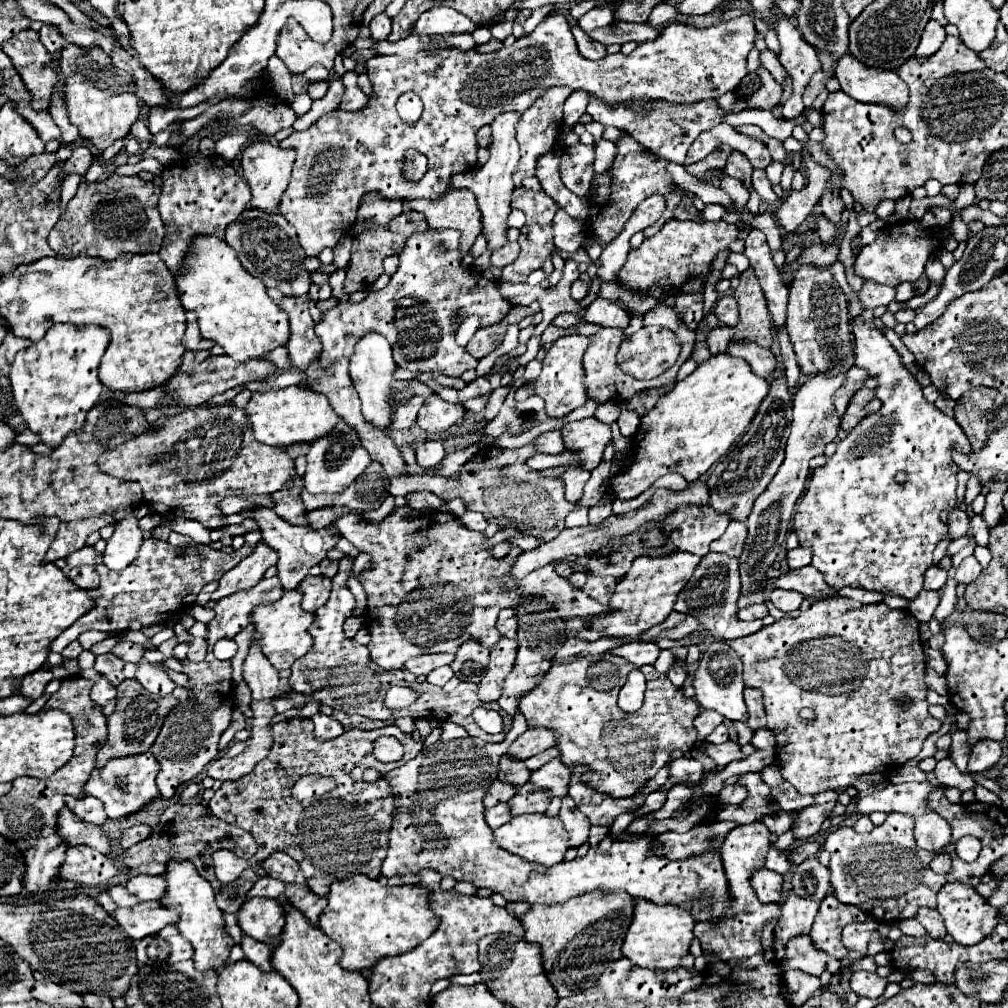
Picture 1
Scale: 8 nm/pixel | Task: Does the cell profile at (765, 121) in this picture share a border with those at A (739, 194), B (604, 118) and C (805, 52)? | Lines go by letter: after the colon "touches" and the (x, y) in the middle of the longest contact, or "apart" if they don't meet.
A: apart
B: touches (735, 112)
C: touches (793, 117)

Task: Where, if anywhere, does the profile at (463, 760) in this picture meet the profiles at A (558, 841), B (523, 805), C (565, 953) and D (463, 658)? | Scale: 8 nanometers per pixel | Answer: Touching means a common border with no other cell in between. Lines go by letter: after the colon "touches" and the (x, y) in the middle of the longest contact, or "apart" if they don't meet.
A: touches (520, 856)
B: apart
C: touches (586, 893)
D: apart

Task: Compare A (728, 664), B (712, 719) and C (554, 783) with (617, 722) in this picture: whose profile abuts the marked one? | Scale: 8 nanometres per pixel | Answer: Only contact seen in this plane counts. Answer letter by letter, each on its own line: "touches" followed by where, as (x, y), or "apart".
A: touches (697, 702)
B: touches (694, 724)
C: touches (562, 762)

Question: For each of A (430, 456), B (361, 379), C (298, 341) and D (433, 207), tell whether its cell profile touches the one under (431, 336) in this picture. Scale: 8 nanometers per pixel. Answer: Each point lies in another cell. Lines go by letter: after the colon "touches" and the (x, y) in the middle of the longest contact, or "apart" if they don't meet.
A: apart
B: touches (384, 337)
C: touches (318, 339)
D: touches (450, 228)

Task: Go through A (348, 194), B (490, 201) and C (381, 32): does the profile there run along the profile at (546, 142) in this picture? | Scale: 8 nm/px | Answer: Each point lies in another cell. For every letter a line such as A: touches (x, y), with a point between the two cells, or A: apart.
A: touches (549, 89)
B: touches (519, 151)
C: apart

